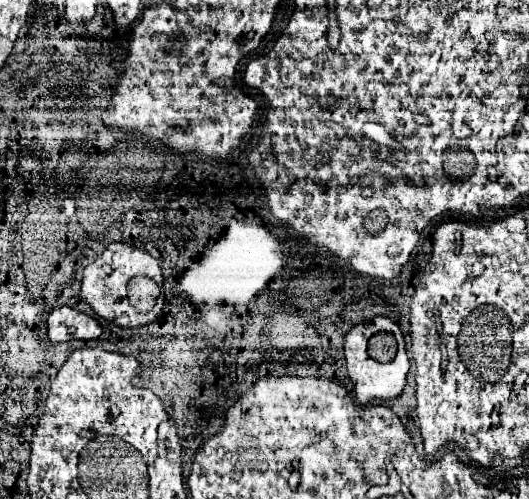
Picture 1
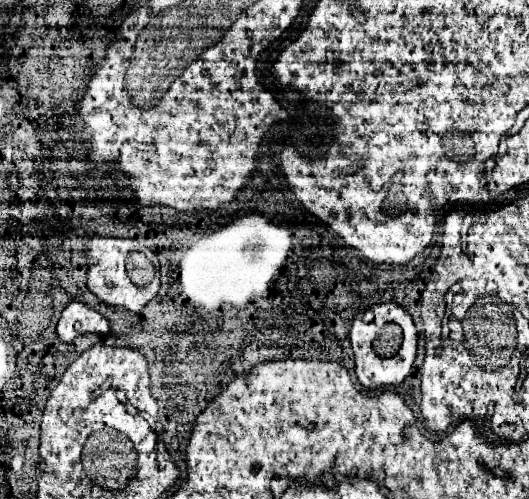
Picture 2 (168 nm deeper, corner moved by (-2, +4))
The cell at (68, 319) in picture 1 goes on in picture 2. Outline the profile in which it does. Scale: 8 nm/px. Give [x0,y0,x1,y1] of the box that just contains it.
[58,302,110,342]

